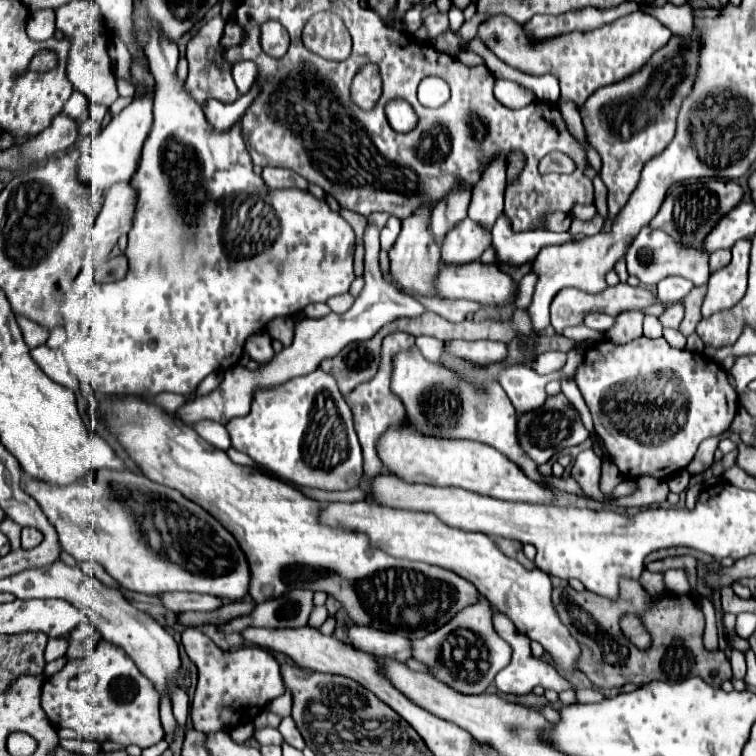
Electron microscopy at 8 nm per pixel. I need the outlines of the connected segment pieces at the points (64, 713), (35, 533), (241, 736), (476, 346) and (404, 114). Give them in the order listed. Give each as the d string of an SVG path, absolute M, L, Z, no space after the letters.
M105 640L99 642L93 658L67 662L61 672L45 680L41 708L55 728L71 728L93 742L111 740L123 746L135 744L143 750L165 736L159 722L159 692L121 648Z
M23 528L21 532L21 548L31 550L43 542L43 534L37 528Z
M249 722L249 724L241 724L241 726L234 729L230 732L232 739L238 744L243 744L252 737L254 726L252 722Z
M447 340L443 352L477 366L487 366L493 362L503 362L507 358L507 344L493 340Z
M393 100L385 110L387 110L389 124L395 132L411 132L417 126L417 114L409 102Z

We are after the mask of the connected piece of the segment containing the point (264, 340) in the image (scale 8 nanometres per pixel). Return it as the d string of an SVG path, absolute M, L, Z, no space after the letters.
M259 332L247 338L245 342L245 352L259 364L265 364L273 358L273 346L271 346L271 336L267 332Z

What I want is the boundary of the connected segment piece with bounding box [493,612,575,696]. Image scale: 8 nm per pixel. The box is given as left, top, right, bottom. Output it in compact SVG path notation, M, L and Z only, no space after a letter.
M497 612L493 622L495 622L495 628L497 628L497 632L501 634L501 638L505 638L505 640L511 644L511 648L513 648L513 658L511 658L509 666L507 666L505 670L501 670L501 672L497 674L497 678L495 678L495 686L497 686L499 692L521 696L521 694L529 694L535 686L543 686L545 690L555 690L555 692L575 690L575 686L573 686L569 680L565 680L549 662L545 662L545 660L541 660L541 658L535 658L535 656L531 654L529 638L527 638L525 634L521 634L521 632L515 628L515 624L513 624L507 616L503 616L501 612Z

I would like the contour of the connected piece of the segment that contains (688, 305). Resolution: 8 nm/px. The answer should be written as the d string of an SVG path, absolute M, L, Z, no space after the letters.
M707 284L695 286L691 290L691 294L687 294L687 298L683 300L685 302L685 318L683 318L681 326L679 326L683 336L693 334L697 324L701 322L701 304L703 304L703 298L705 298L705 290L707 290Z

